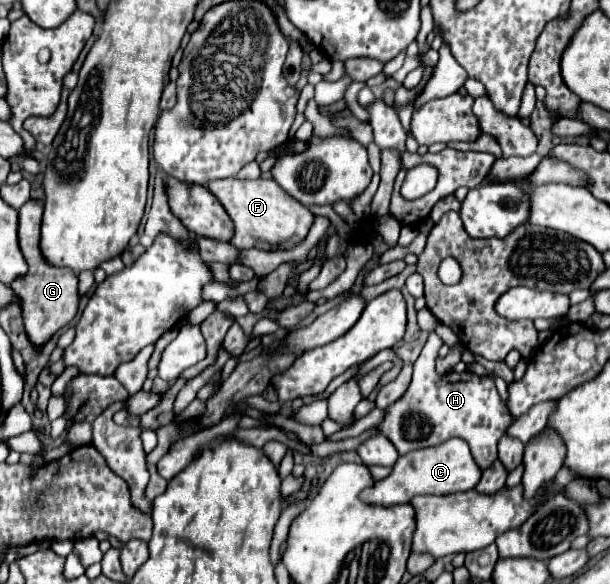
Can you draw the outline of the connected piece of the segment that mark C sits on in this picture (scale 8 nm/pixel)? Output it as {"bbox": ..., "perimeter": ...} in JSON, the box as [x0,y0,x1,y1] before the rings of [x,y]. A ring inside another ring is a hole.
{"bbox":[360,440,482,506],"perimeter":[[[448,440],[446,444],[434,446],[434,448],[422,448],[408,452],[398,458],[392,472],[376,480],[370,488],[366,488],[360,498],[366,504],[372,506],[394,506],[394,504],[406,504],[410,498],[418,494],[452,494],[452,492],[466,492],[472,490],[482,476],[482,470],[474,464],[474,458],[470,456],[468,444],[464,440]]]}

